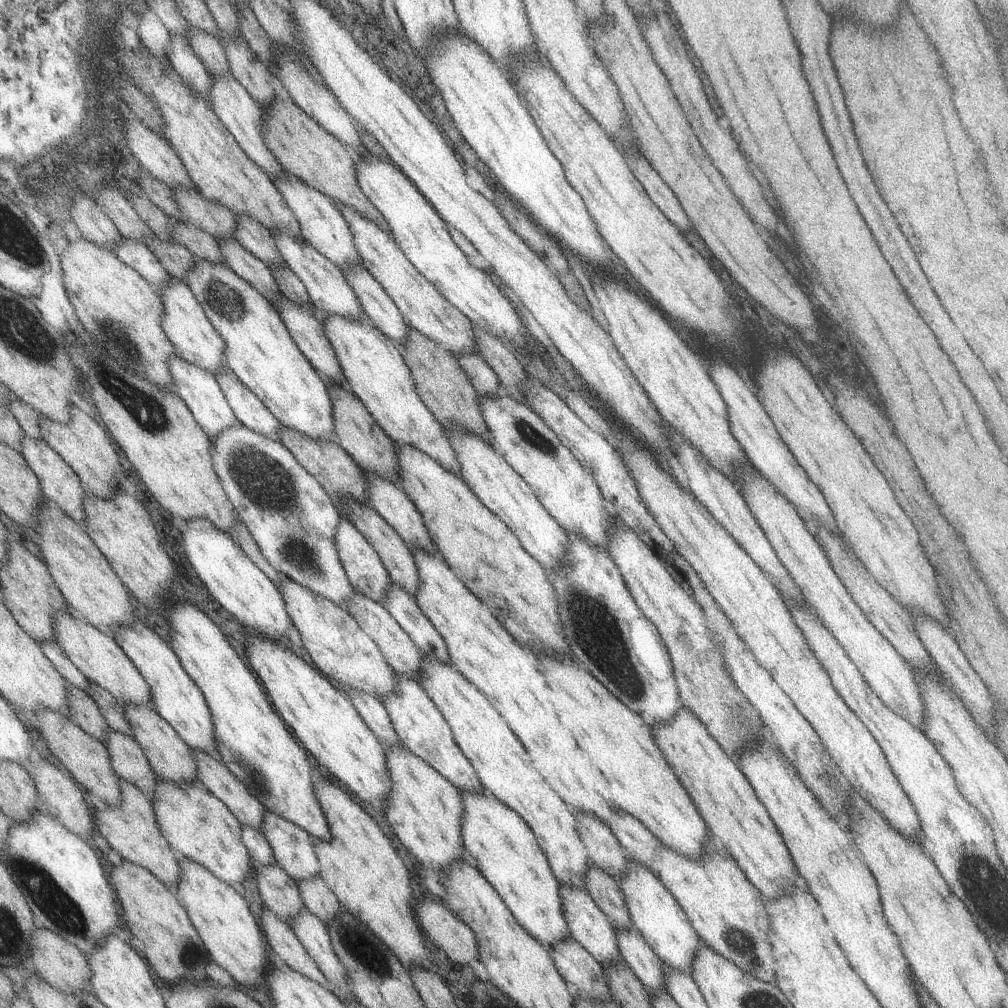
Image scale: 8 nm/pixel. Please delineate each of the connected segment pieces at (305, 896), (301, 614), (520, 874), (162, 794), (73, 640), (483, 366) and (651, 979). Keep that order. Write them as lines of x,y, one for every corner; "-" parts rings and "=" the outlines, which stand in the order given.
319,876
307,881
298,881
297,885
304,908
321,918
322,922
342,910
336,895
=
281,575
277,587
283,596
289,619
300,633
306,656
312,658
323,675
344,687
352,687
378,698
393,693
397,685
396,673
386,662
378,645
344,607
309,591
286,575
=
484,790
474,792
462,791
460,794
463,802
463,815
461,816
463,850
467,858
474,862
476,868
500,895
516,922
529,935
532,935
548,948
552,948
563,938
570,937
561,907
560,882
554,876
547,861
547,856
542,852
528,824
516,814
516,811
502,804
496,797
488,795
=
160,778
150,800
162,836
179,857
196,861
226,884
244,881
252,864
241,839
242,825
223,802
198,781
174,784
=
56,612
52,620
54,621
55,641
62,647
70,662
90,683
101,686
124,704
132,703
153,708
149,700
148,683
112,636
94,628
73,613
=
462,353
459,356
459,363
476,389
478,396
497,394
500,379
479,354
=
616,929
617,947
622,962
644,983
650,993
667,992
663,975
663,962
644,940
644,937
632,929

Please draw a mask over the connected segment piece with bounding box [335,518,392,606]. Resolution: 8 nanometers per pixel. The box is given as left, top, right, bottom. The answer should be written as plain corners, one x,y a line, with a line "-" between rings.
340,519
335,534
338,558
340,559
347,579
350,581
351,587
354,591
367,596
373,601
379,602
383,606
381,600
385,597
385,592
392,582
378,553
348,519

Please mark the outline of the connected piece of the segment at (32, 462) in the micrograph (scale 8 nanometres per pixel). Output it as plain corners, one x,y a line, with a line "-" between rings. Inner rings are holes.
25,434
21,442
20,454
27,460
27,465
38,477
44,500
51,505
56,505
66,515
71,516
76,523
84,524
85,510
83,507
86,495
79,476
70,468
70,465
43,440
33,440

